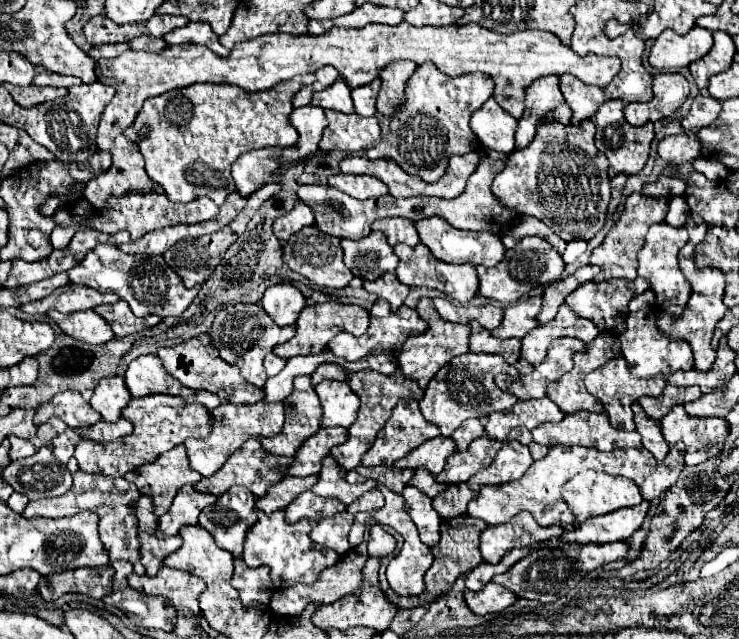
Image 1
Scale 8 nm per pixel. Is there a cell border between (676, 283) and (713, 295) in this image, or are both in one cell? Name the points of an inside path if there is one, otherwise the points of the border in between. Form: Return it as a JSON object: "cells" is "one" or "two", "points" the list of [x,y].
{"cells":"two","points":[[668,313],[672,316],[681,316],[690,297],[690,283],[685,279],[678,264],[679,251],[687,244],[689,238],[689,234],[684,227]]}

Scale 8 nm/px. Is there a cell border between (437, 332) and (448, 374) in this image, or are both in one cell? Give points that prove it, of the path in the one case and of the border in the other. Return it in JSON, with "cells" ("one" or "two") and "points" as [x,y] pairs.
{"cells":"two","points":[[424,390],[443,365],[449,363],[451,359],[463,356],[468,352]]}

